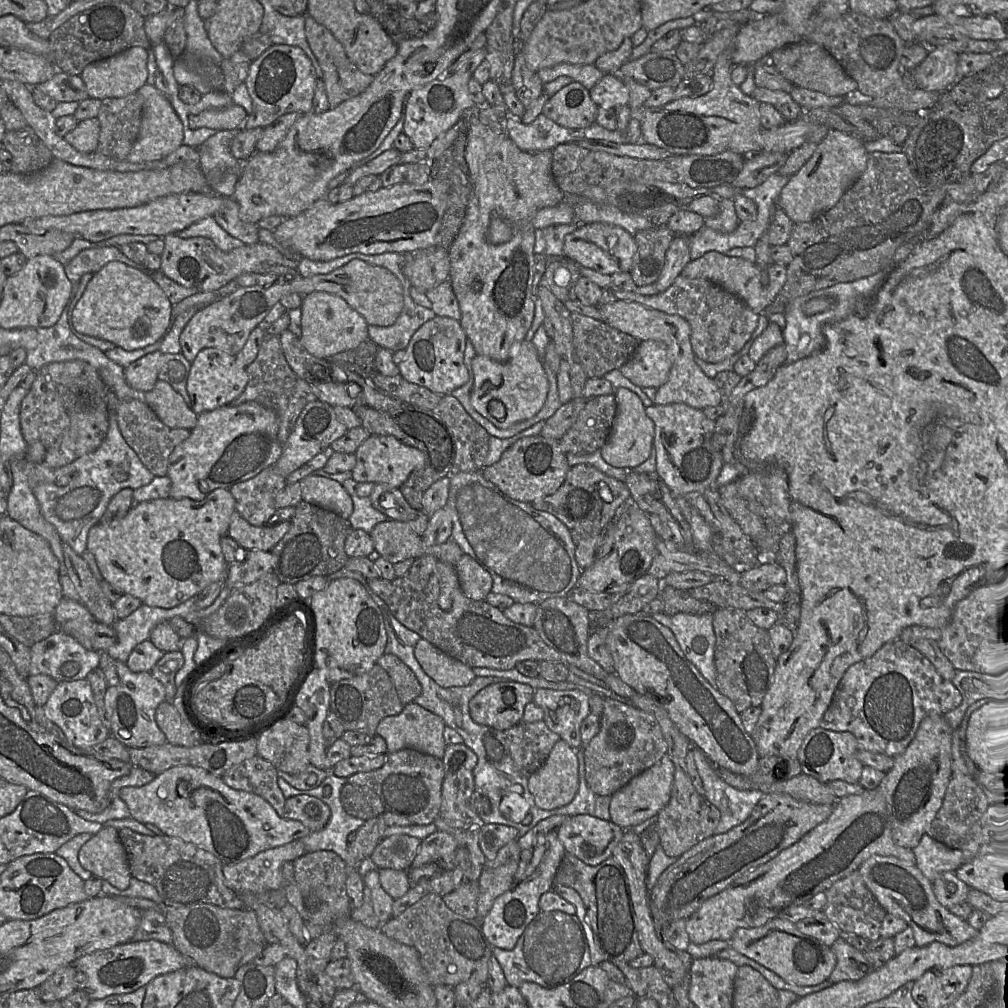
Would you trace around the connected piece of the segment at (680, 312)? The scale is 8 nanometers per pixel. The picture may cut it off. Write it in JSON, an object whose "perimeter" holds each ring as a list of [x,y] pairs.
{"perimeter":[[[579,266],[579,272],[601,289],[612,292],[619,300],[637,302],[651,309],[684,318],[690,325],[690,341],[694,355],[708,363],[722,362],[739,352],[751,339],[758,325],[758,313],[736,295],[709,280],[687,278],[680,274],[664,292],[646,296],[618,288],[613,284],[611,275],[604,275],[582,266]]]}

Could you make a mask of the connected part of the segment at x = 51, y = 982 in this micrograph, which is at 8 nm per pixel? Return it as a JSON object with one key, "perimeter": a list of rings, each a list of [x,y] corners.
{"perimeter":[[[72,965],[59,968],[37,988],[39,997],[44,1002],[62,1001],[78,989],[78,983],[86,980],[86,975]]]}

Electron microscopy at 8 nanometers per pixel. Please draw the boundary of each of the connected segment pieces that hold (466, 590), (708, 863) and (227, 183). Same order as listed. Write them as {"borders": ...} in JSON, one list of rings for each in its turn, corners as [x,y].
{"borders":[[[[465,553],[454,568],[464,595],[474,601],[484,600],[493,585],[491,575]]],[[[783,793],[765,794],[750,816],[723,834],[703,839],[679,856],[658,878],[649,891],[655,921],[671,923],[688,919],[709,898],[717,895],[743,874],[775,858],[825,821],[834,805],[804,802]]],[[[240,129],[217,131],[197,148],[200,168],[211,185],[211,191],[223,197],[232,197],[241,172],[242,163],[230,152],[231,141]]]]}

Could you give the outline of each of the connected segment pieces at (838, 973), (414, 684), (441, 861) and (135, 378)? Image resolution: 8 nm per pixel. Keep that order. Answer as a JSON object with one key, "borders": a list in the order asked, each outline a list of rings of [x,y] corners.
{"borders":[[[[840,937],[831,946],[836,956],[836,965],[828,980],[838,983],[843,980],[857,981],[872,972],[875,968],[860,951]]],[[[383,654],[377,663],[390,676],[403,705],[414,701],[422,688],[412,670],[393,654]]],[[[437,830],[421,840],[411,867],[416,868],[435,863],[443,871],[453,871],[456,867],[457,848],[457,841],[451,834]]],[[[159,350],[147,354],[124,368],[128,385],[142,392],[154,389],[159,374],[159,360],[162,352]]]]}

